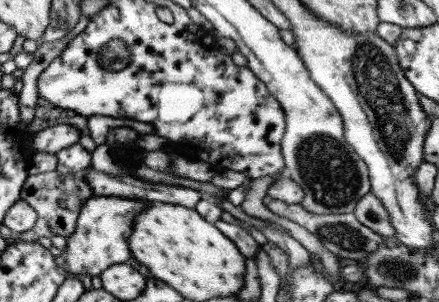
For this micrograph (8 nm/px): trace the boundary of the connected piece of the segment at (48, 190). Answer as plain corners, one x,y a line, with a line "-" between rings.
87,168
77,174
62,175
58,171
48,171
34,176
28,175
21,190
21,198
36,209
37,221
32,229
23,235
24,241
34,242
42,236
52,238
54,235
68,238
74,232
82,205
88,198
95,196
90,183
84,177
86,171

